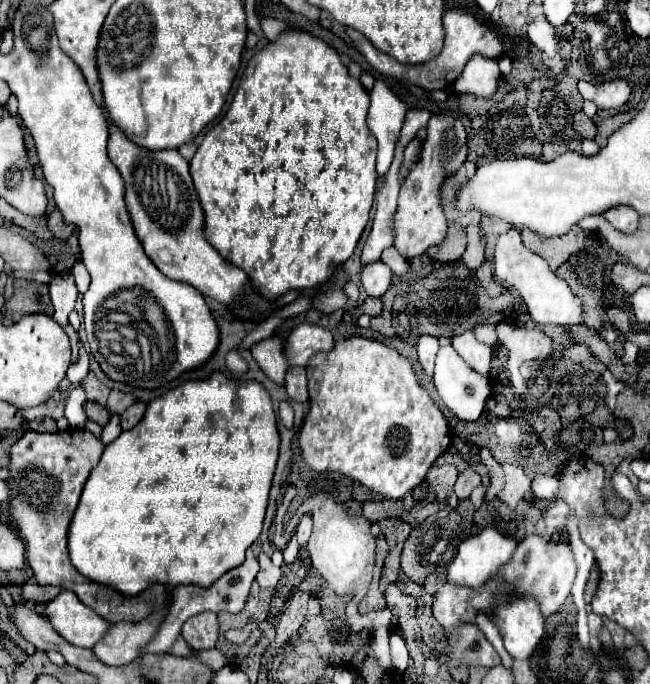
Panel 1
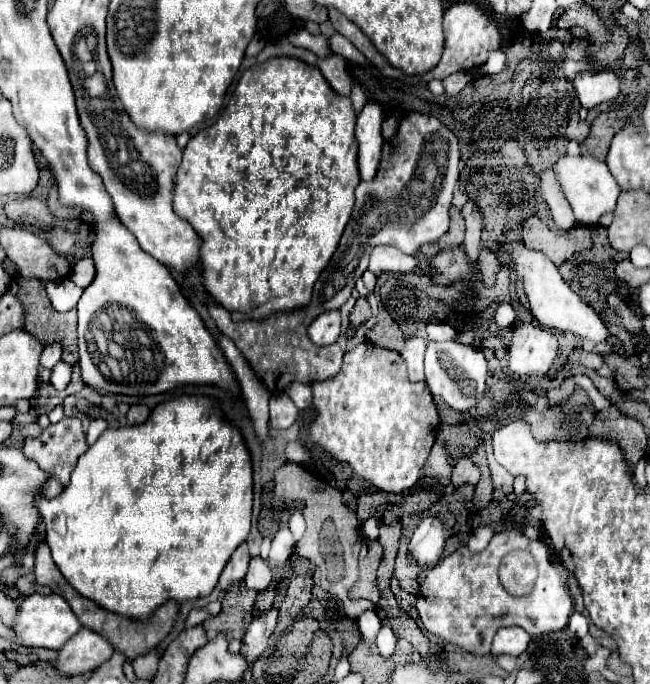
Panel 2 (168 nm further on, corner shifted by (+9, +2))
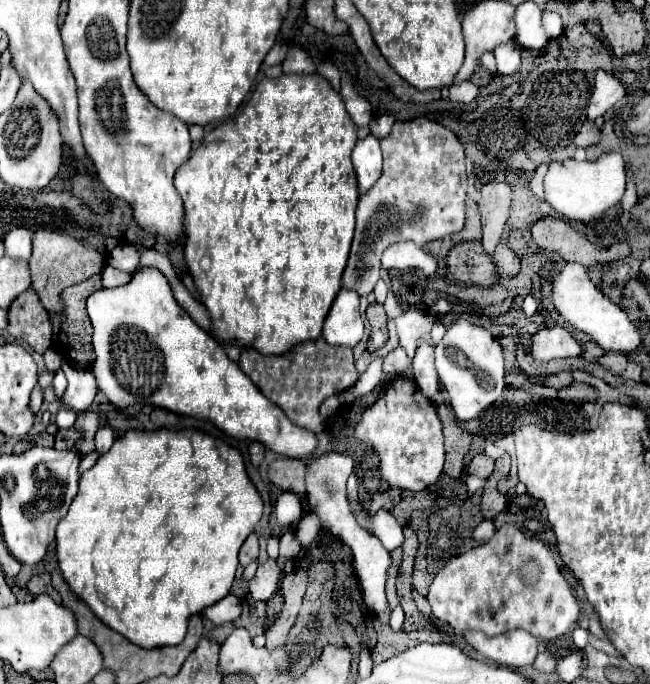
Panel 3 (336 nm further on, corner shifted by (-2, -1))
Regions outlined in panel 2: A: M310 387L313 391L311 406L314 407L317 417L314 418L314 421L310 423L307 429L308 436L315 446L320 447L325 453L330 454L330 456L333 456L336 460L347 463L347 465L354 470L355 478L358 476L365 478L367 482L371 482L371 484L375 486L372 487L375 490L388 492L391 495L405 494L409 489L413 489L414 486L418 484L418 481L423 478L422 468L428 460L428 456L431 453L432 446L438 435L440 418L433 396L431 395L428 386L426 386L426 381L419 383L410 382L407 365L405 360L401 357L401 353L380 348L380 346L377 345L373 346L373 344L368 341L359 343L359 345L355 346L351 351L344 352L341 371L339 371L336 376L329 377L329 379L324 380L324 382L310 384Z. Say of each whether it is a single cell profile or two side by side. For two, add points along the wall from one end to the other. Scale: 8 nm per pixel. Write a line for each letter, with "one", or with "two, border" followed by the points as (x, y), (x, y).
A: one

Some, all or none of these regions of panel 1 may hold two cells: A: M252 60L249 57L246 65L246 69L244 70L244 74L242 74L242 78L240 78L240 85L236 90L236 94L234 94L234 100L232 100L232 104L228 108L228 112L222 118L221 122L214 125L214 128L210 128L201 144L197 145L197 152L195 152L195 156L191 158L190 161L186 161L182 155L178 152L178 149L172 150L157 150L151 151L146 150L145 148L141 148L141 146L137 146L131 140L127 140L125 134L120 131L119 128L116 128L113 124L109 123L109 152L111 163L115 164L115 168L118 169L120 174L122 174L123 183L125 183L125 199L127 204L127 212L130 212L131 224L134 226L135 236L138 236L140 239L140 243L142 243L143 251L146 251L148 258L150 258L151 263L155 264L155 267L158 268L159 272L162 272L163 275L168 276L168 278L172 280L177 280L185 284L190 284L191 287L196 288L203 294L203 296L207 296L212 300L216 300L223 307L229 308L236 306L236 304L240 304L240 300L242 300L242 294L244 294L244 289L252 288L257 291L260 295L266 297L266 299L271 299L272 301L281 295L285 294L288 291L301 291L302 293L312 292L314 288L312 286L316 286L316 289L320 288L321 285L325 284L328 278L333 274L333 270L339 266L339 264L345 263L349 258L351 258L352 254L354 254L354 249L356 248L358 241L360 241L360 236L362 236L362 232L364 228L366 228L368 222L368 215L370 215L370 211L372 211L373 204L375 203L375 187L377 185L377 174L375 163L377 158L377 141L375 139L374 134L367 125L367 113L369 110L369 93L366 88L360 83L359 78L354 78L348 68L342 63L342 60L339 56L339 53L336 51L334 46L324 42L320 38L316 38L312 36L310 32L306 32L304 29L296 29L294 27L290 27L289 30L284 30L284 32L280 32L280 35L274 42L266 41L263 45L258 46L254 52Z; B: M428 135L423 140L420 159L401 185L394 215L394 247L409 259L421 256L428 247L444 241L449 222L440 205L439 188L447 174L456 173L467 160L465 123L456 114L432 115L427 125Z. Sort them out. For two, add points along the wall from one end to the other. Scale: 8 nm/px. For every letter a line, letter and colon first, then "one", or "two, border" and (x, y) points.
A: two, border (189, 161), (191, 180), (204, 214), (204, 233), (224, 258), (246, 274), (251, 287)
B: one

